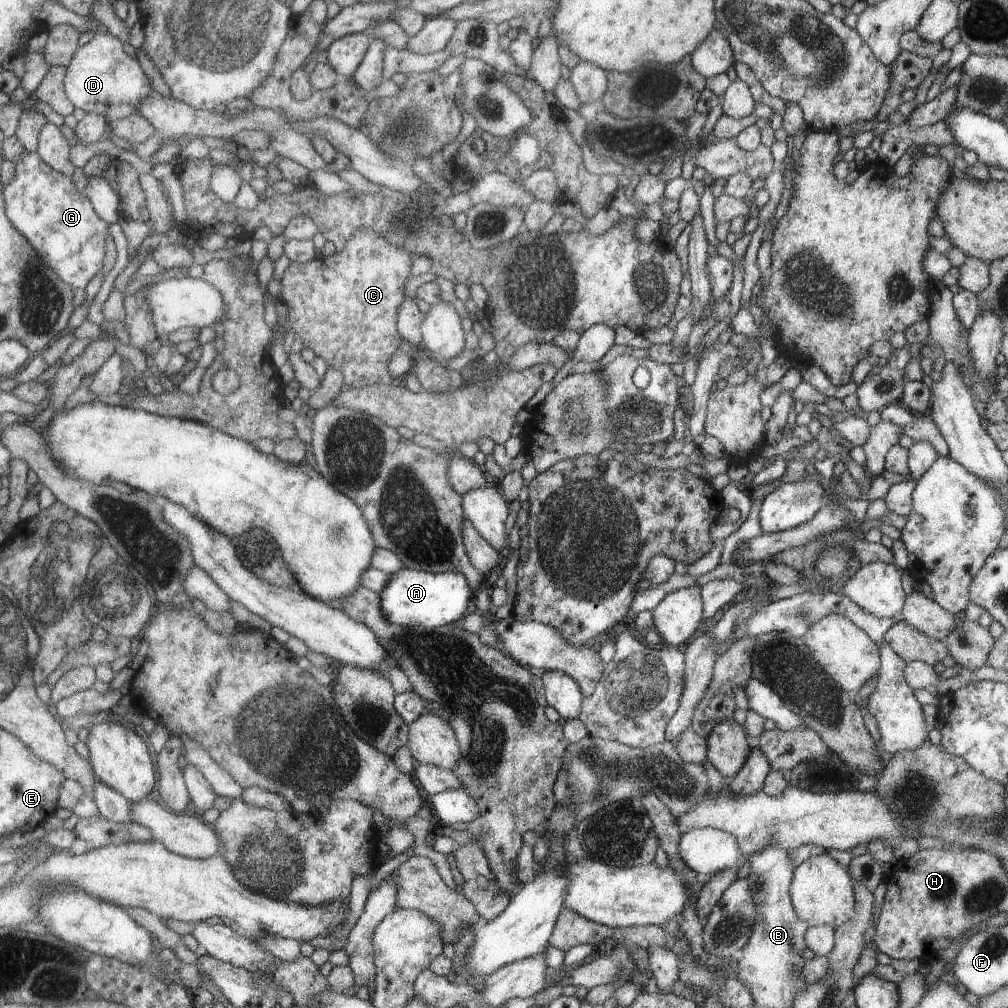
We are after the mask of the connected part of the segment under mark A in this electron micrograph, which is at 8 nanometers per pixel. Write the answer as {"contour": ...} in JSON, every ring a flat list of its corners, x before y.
{"contour":[[402,567,397,573,390,575,385,589,380,593,383,613,395,625,406,628,438,629,449,624,460,622,466,608,469,608,470,598,473,598,466,577,460,573,431,573]]}

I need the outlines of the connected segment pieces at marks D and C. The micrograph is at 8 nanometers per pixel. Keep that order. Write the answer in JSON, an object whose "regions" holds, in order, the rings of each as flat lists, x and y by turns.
{"regions":[[[105,32,96,33,92,40,83,46,79,46,78,52,75,54,72,62,65,69,65,96,75,106,86,113,94,113,95,115,103,115,107,109,114,104,134,104,135,106,143,101,148,93,152,92,152,87,148,86,148,77,142,70,142,64,129,54,129,49,123,42,116,37]],[[359,228,341,251,313,258,307,263,291,262,281,279,280,300,288,309,291,332,300,338,303,346,310,348,315,356,323,358,328,366,340,370,348,387,373,384,390,384,388,362,398,350,402,333,398,329,399,310,404,300,404,286,410,278,410,254,406,249,393,245,376,231]]]}

